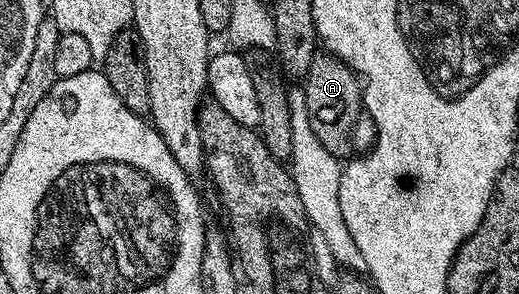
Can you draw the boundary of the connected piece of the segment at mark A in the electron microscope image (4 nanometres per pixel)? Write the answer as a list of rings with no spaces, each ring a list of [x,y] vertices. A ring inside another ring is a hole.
[[[326,51],[316,52],[309,63],[307,76],[302,78],[305,107],[309,107],[309,119],[317,139],[325,143],[334,157],[342,158],[347,148],[352,148],[352,125],[364,114],[363,86],[351,68],[339,57]]]

